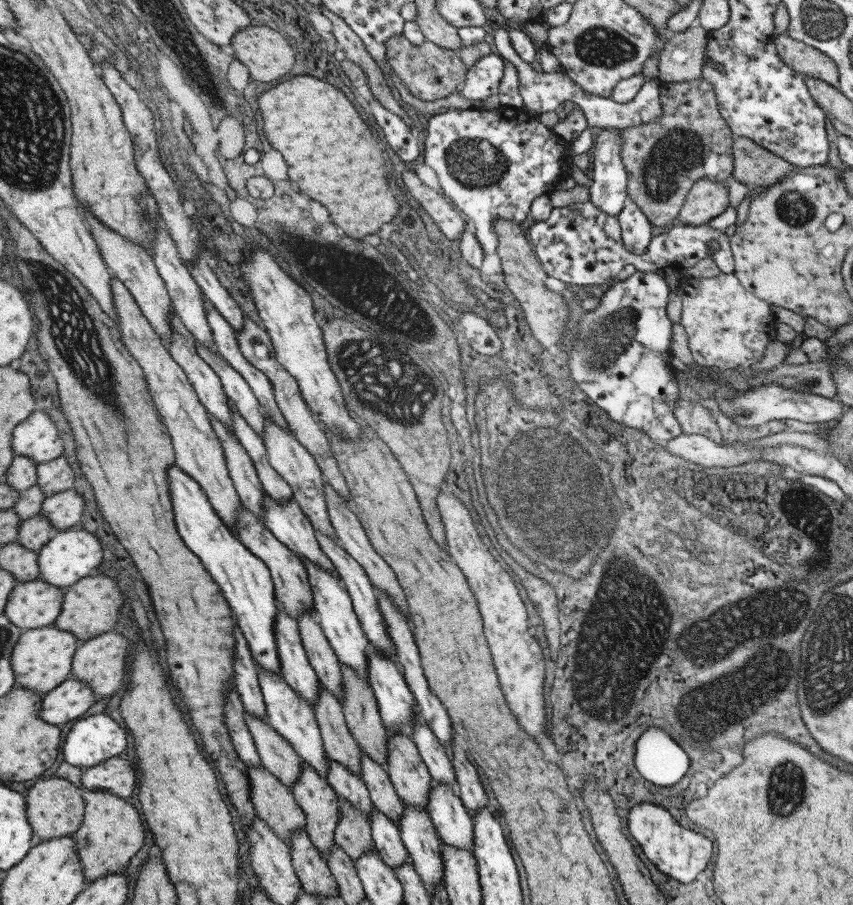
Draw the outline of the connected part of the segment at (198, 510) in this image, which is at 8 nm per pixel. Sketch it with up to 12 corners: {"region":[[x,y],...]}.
{"region":[[178,465],[168,488],[184,545],[216,581],[257,666],[282,678],[266,564]]}

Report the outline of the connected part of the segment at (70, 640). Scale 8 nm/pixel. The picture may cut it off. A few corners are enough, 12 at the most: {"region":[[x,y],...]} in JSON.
{"region":[[50,624],[23,630],[15,682],[45,695],[71,677],[81,641]]}

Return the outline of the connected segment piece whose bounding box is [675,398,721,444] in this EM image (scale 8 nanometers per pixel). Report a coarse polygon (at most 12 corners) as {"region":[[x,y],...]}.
{"region":[[680,398],[675,417],[683,434],[720,444],[718,423],[703,405]]}

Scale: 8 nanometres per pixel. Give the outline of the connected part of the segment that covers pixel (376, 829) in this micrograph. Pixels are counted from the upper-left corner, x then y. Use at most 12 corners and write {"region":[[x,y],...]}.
{"region":[[375,808],[371,837],[394,870],[409,858],[399,826]]}

